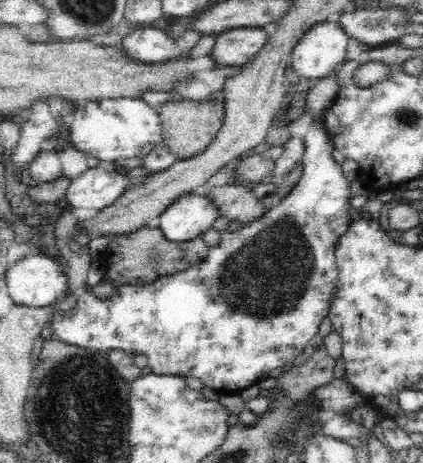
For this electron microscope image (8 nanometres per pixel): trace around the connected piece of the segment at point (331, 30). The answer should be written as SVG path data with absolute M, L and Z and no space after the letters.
M336 18L315 24L294 47L291 66L298 77L305 79L333 77L347 61L350 38Z

